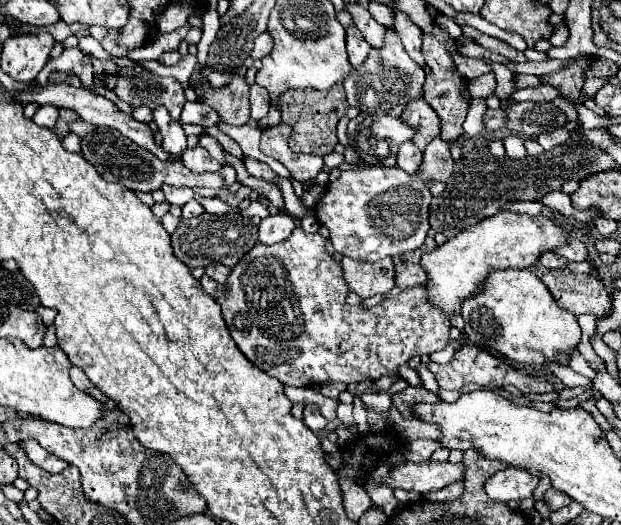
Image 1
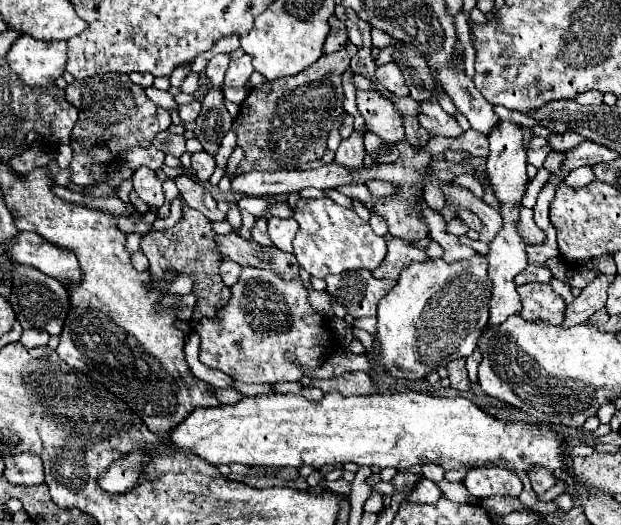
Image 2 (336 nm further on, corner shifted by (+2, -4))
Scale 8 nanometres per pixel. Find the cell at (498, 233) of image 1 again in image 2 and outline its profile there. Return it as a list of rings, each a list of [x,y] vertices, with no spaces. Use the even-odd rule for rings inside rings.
[[[482,254],[452,264],[438,258],[404,268],[396,286],[378,304],[378,368],[392,378],[402,378],[406,372],[422,380],[456,358],[468,358],[488,322],[492,286],[486,284],[486,270],[488,262]]]

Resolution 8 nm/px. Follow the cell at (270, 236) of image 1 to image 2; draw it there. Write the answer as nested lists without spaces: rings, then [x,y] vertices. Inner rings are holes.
[[[270,218],[268,220],[268,236],[270,240],[284,252],[292,252],[292,240],[298,232],[298,224],[294,218]]]

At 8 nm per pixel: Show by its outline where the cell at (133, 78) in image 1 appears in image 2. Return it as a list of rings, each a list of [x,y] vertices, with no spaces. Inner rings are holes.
[[[104,74],[88,80],[74,80],[64,88],[66,100],[78,108],[78,122],[70,136],[72,162],[70,162],[70,180],[80,188],[96,186],[98,182],[90,178],[92,166],[110,166],[118,156],[134,146],[150,148],[158,132],[168,130],[172,124],[170,114],[150,102],[142,86],[130,82],[126,74]]]

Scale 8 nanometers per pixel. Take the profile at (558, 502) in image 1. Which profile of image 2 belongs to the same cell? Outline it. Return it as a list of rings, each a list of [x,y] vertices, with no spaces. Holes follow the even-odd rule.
[[[532,468],[532,472],[528,472],[528,478],[532,482],[532,490],[538,496],[556,484],[556,476],[552,472],[544,472],[544,468]]]

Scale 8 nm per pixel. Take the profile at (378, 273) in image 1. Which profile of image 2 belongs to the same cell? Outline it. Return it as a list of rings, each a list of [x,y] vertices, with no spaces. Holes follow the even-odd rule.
[[[368,270],[326,276],[324,280],[326,292],[332,294],[352,318],[376,316],[380,298],[386,296],[396,284],[396,280],[376,280]]]

